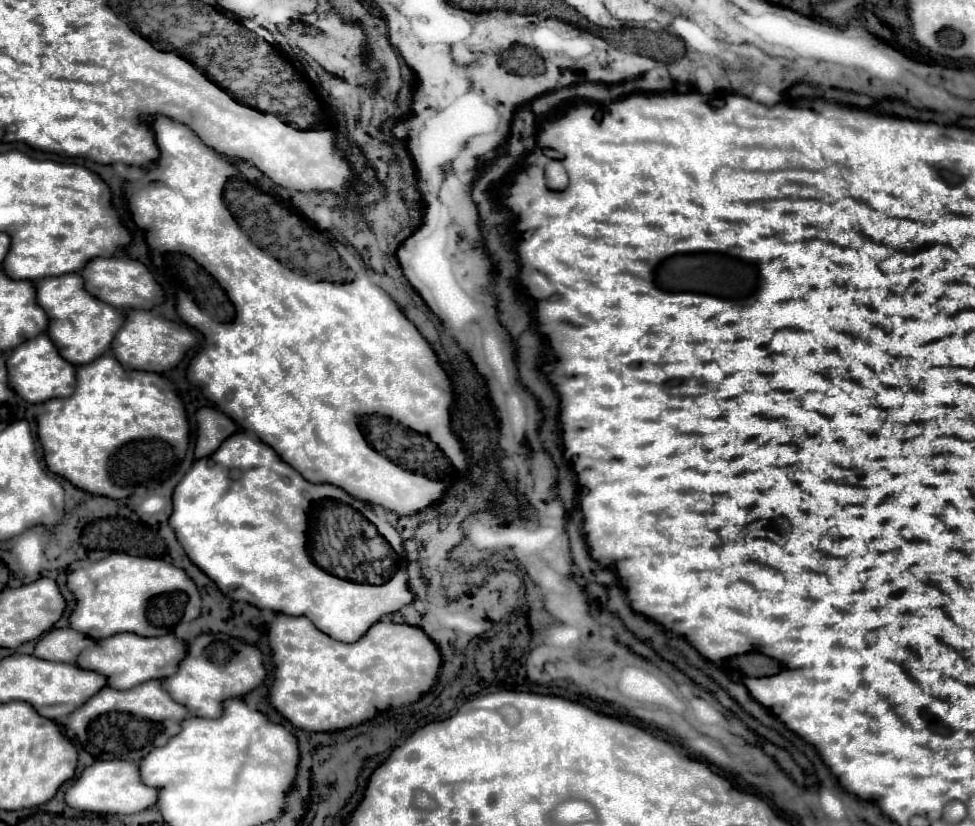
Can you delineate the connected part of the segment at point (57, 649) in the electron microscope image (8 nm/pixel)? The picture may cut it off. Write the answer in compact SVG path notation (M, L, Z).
M52 628L36 640L32 656L50 662L74 662L76 656L92 642L92 638L82 636L72 628Z

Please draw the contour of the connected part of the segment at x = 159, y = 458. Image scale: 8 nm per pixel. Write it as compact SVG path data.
M112 354L76 366L74 394L44 402L42 412L36 416L36 426L48 470L66 478L80 490L108 498L128 498L154 490L178 470L188 450L188 420L172 384L152 372L128 372Z

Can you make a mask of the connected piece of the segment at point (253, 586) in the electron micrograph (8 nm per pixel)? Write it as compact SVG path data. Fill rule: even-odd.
M240 430L240 432L232 434L230 438L226 438L226 440L220 444L220 448L214 452L214 456L210 454L210 456L206 456L206 458L196 460L196 462L192 464L192 468L184 474L184 478L174 486L174 490L172 490L172 514L170 514L170 518L168 518L168 524L170 524L172 530L176 532L176 538L178 538L180 546L184 548L184 552L188 554L188 558L192 560L192 564L196 564L210 580L214 580L216 586L220 588L220 592L226 594L228 598L248 602L248 604L252 604L252 606L256 606L256 608L260 608L260 610L268 608L268 610L272 610L272 612L284 612L284 614L288 614L288 616L306 616L306 618L310 618L312 624L314 624L318 630L322 630L324 634L328 634L328 636L332 636L332 638L336 638L336 640L340 640L340 642L356 642L356 640L362 638L362 634L364 634L374 622L378 622L382 616L392 614L392 612L400 610L402 606L410 604L410 602L414 600L414 594L408 590L408 584L406 584L406 570L396 570L396 572L394 572L394 578L386 580L384 584L358 584L358 582L350 582L350 580L328 574L326 570L322 570L322 568L316 566L316 564L312 564L312 560L310 560L310 556L308 556L308 552L306 552L306 542L308 542L308 538L306 538L306 520L308 520L308 510L310 510L312 502L318 502L318 500L322 500L322 498L336 498L336 500L342 500L341 503L349 505L348 494L346 494L342 488L338 488L338 486L334 486L334 484L314 484L314 482L306 480L300 472L292 470L292 466L288 466L286 462L282 462L270 446L264 446L264 442L250 438L248 434L244 434L244 430Z

